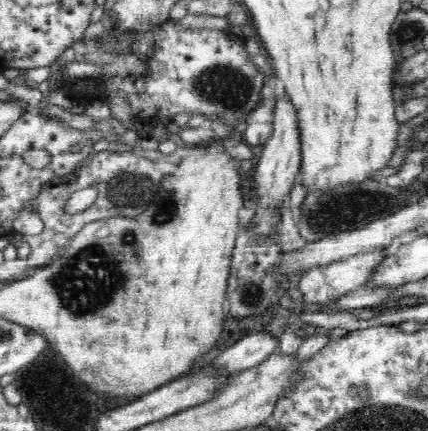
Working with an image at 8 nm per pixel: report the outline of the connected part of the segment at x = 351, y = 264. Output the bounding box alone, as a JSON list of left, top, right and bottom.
[297,247,393,304]

